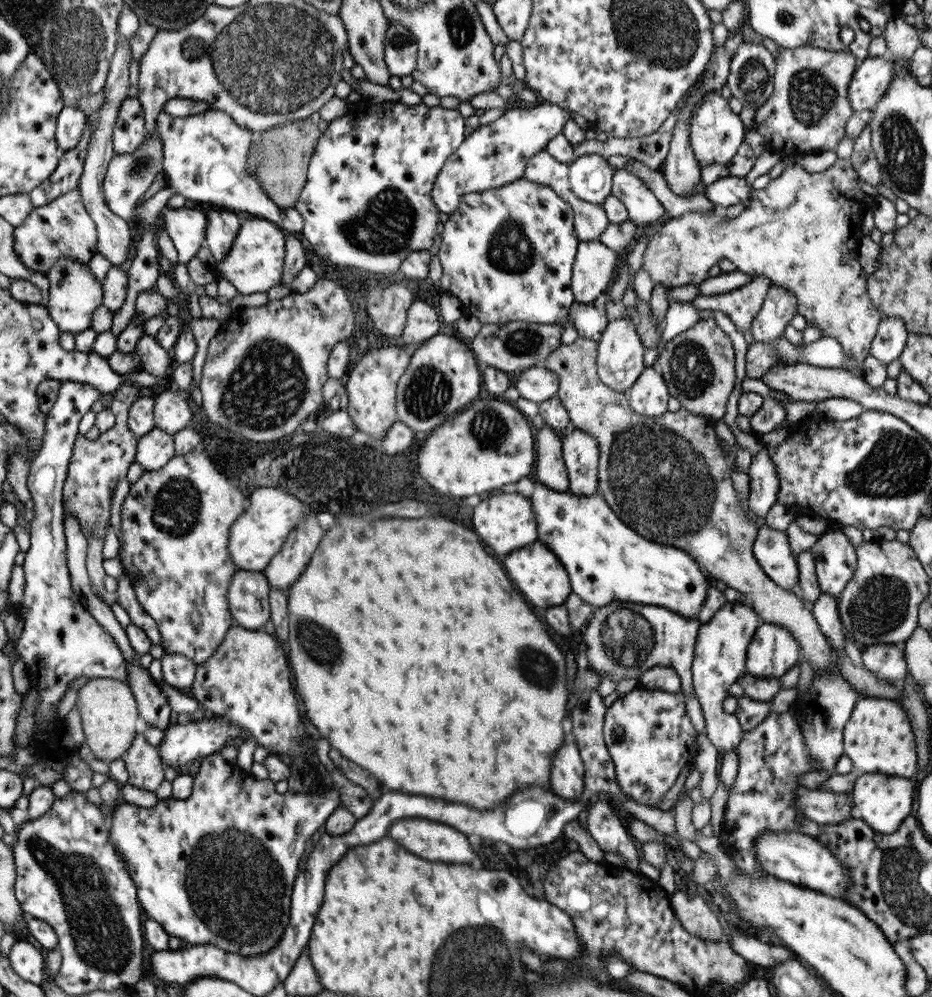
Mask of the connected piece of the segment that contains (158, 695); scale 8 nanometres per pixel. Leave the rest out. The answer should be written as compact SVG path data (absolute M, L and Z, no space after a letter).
M138 660L124 665L128 670L125 683L134 696L140 723L165 730L169 725L171 710L164 692L149 676L147 669L141 668Z

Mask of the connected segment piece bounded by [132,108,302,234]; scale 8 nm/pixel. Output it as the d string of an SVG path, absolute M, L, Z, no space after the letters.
M212 108L205 110L205 112L182 118L171 117L161 112L155 120L155 130L159 134L161 150L164 152L162 173L165 178L165 186L134 208L132 221L137 226L137 232L142 232L139 228L144 228L144 226L154 222L162 208L166 206L167 199L171 194L181 194L187 201L205 202L205 204L213 204L213 206L219 206L219 208L233 208L233 210L239 210L239 212L247 212L247 214L259 216L259 218L272 222L286 234L301 232L301 215L293 207L278 207L269 198L269 195L262 191L260 182L255 180L251 174L245 172L245 160L247 160L248 152L251 148L251 140L253 140L251 131L239 128L237 123L233 123L233 120L230 120L230 117L225 113Z

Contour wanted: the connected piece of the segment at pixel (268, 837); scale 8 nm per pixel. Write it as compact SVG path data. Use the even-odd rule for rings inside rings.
M217 752L198 760L198 772L192 777L192 789L185 800L157 799L155 804L149 808L121 801L113 808L105 809L110 843L125 861L125 867L127 867L129 876L136 888L136 897L141 905L144 919L158 922L169 936L176 936L180 940L184 940L187 945L212 944L221 948L222 951L241 956L267 952L280 939L281 933L288 923L290 894L298 873L299 860L305 852L305 842L311 838L313 832L318 831L319 826L324 824L329 814L340 806L340 798L339 791L336 792L335 787L318 795L315 793L291 793L289 791L279 794L273 786L272 780L268 778L253 779L249 772L243 772L235 764L225 761ZM229 836L237 836L237 840L241 840L241 844L233 844L233 838L231 838L231 842L227 842Z

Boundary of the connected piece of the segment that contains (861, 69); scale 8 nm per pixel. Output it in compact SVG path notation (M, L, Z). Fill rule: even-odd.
M865 57L858 62L848 84L849 105L854 112L871 112L892 79L891 60Z

